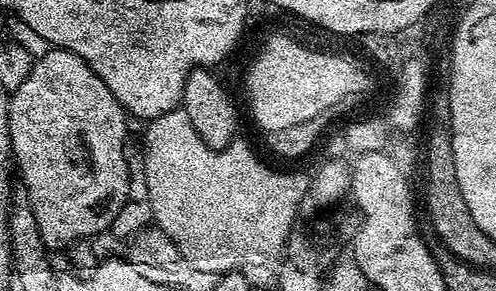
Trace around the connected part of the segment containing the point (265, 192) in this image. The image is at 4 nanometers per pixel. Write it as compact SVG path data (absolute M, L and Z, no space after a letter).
M181 107L149 121L146 141L141 141L144 178L151 199L153 223L170 235L172 242L196 266L205 272L235 271L249 256L274 256L283 251L290 229L298 220L298 207L306 193L307 177L298 172L273 172L258 161L258 156L236 138L227 148L209 148L196 134L188 114Z

